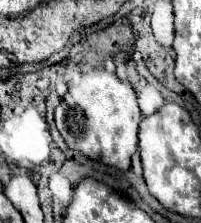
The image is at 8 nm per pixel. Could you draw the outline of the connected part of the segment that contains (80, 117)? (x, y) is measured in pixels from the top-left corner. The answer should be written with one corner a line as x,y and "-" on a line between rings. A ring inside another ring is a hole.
92,68
82,74
78,86
68,88
56,106
54,118
58,132
70,148
108,166
130,168
130,158
138,150
138,124
144,118
130,80
110,74
106,68

